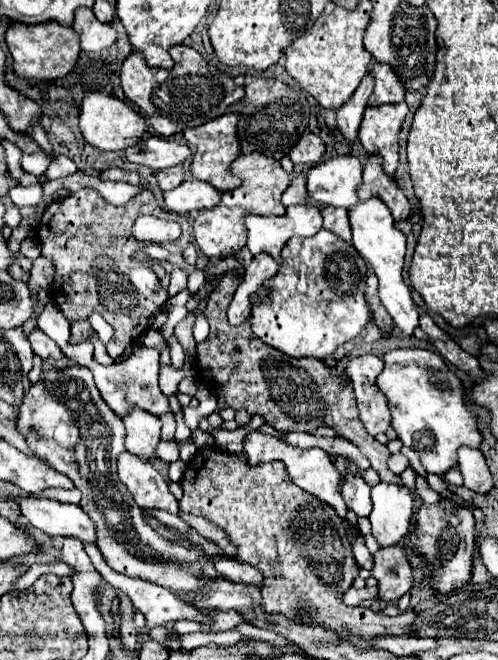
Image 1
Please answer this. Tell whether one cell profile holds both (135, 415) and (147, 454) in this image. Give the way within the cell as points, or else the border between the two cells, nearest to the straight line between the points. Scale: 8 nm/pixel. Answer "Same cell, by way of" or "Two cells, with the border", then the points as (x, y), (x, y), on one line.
Same cell, by way of (142, 435)

